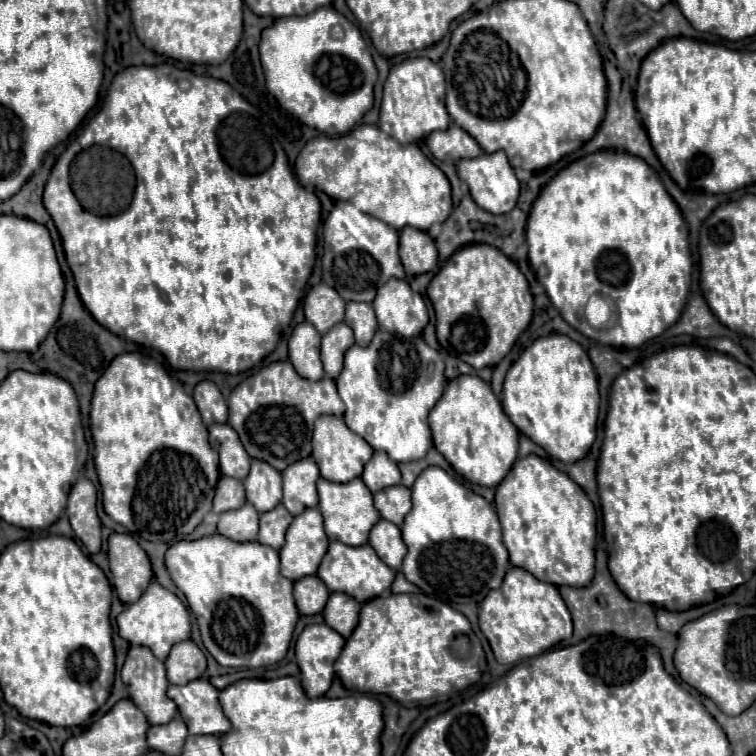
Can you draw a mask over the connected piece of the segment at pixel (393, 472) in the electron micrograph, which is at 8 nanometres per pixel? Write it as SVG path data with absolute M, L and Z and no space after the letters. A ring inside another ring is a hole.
M375 451L369 463L365 465L361 479L365 481L371 493L377 493L385 487L401 483L401 473L399 473L397 463L391 461L385 451Z

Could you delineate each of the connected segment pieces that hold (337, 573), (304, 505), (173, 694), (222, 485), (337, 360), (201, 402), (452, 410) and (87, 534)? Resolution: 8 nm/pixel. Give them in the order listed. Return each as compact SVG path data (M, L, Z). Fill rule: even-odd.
M331 541L329 543L329 549L317 569L317 575L325 581L327 589L329 591L341 591L349 597L353 597L355 601L359 603L365 603L373 597L379 597L383 595L393 579L395 579L395 571L389 569L379 557L377 553L373 553L373 547L371 545L359 545L359 547L349 547L345 543L339 543L339 541Z
M313 459L295 461L283 473L283 505L289 513L299 515L309 507L317 507L315 481L319 479L319 469Z
M201 677L187 685L169 685L167 695L177 703L191 735L223 735L231 729L217 699L219 689L215 689L207 679Z
M219 477L215 497L213 497L213 513L223 513L229 509L237 509L245 503L245 491L243 483L233 477Z
M345 323L335 325L329 333L323 335L323 339L321 339L321 359L323 359L323 365L325 365L327 377L335 379L339 375L339 371L343 369L343 355L353 343L355 343L353 329L349 329L349 325L345 325Z
M199 381L193 389L193 399L205 425L227 421L227 403L213 381Z
M461 375L447 383L443 397L429 413L435 449L471 483L497 487L511 469L519 451L519 431L503 413L491 385L477 375Z
M81 477L73 485L65 513L87 551L97 553L101 549L101 523L97 517L97 489L89 479Z

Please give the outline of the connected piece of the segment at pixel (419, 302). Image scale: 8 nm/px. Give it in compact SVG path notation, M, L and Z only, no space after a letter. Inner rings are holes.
M403 279L387 281L381 289L377 289L373 309L379 327L401 337L419 335L429 321L423 297L413 293L409 283Z

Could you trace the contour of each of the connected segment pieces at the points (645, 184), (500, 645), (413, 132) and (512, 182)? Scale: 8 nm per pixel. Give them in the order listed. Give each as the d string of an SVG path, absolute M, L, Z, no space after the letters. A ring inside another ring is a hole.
M595 151L589 153L577 161L573 161L569 167L565 167L563 171L559 171L539 193L539 197L535 199L531 213L529 213L529 221L527 221L527 247L529 247L529 265L535 271L537 279L541 281L541 285L547 291L547 297L551 299L551 303L559 309L561 317L577 331L581 331L585 337L601 343L601 345L609 345L609 347L641 347L645 341L661 335L665 329L669 329L681 315L681 309L685 305L687 293L689 293L689 285L691 285L691 251L689 251L689 231L687 225L683 221L683 215L677 207L677 203L673 201L673 197L665 191L663 183L659 181L657 173L639 157L633 157L629 153L619 153L619 151ZM591 295L605 295L611 297L617 305L617 313L619 313L619 323L615 327L609 329L595 329L587 323L585 319L585 305L587 299Z
M509 567L503 585L493 589L493 593L489 593L489 597L479 603L479 627L489 639L497 663L509 665L527 657L541 655L573 633L571 614L561 601L557 587L539 581L529 571L519 567ZM563 613L567 613L567 621Z
M427 57L405 59L403 63L391 67L389 77L383 85L379 121L379 129L403 145L417 143L431 131L447 129L451 117L445 109L445 77L441 67Z
M497 151L497 153L483 153L481 157L475 159L461 159L457 161L457 175L461 181L467 183L469 193L473 197L473 201L489 211L489 213L509 213L519 197L519 181L515 177L513 167L507 161L505 151Z

